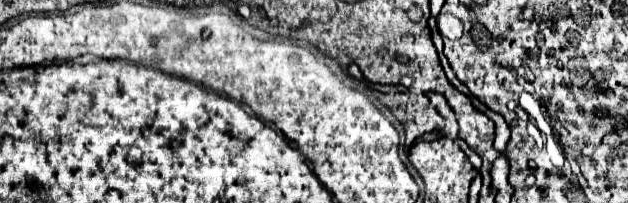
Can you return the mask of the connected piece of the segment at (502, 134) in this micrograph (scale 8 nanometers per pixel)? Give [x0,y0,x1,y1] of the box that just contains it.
[493,120,509,152]

